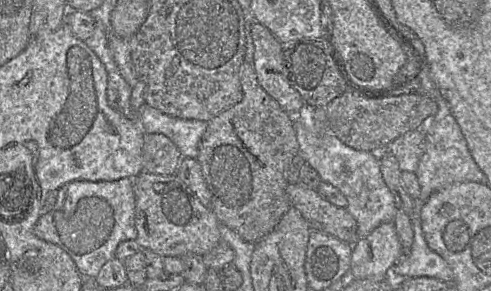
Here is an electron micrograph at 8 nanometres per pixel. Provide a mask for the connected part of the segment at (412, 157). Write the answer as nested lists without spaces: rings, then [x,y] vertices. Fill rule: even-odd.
[[[419,130],[407,132],[383,150],[395,156],[401,171],[415,173],[424,150],[424,134]]]

